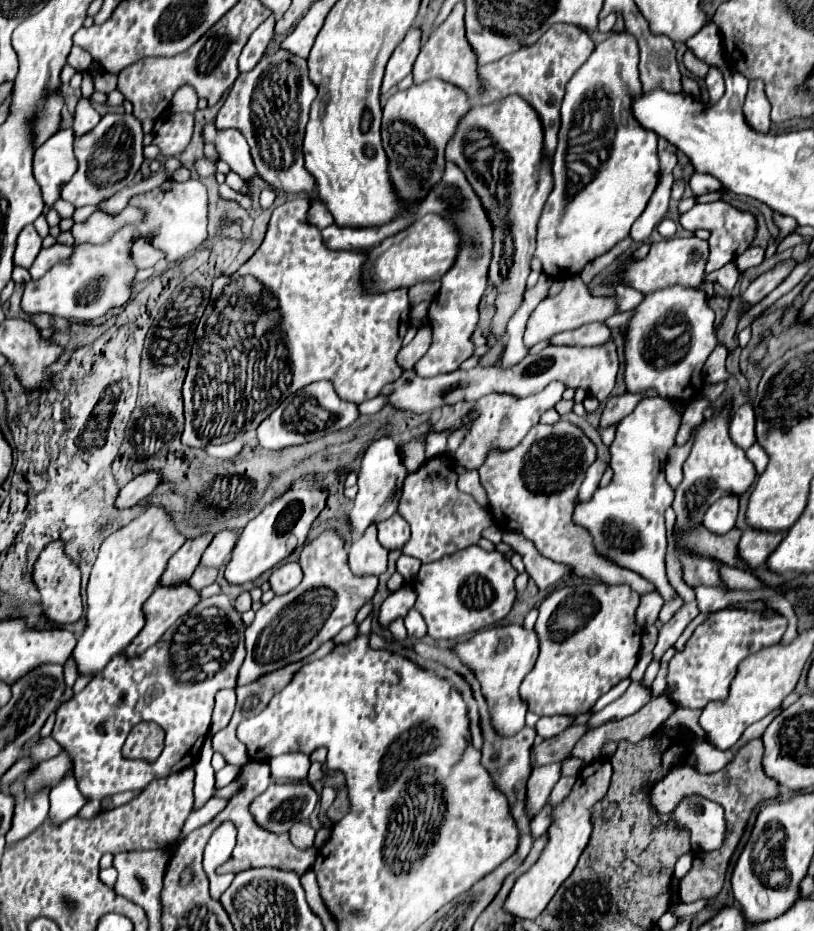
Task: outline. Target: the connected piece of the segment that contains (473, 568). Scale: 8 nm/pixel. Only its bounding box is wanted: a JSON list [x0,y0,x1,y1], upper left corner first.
[415,546,518,638]

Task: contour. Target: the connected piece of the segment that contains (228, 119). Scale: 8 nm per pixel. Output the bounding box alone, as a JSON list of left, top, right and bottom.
[217,48,317,200]

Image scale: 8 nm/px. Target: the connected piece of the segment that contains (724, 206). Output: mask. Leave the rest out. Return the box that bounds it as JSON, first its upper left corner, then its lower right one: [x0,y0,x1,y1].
[681,200,757,272]

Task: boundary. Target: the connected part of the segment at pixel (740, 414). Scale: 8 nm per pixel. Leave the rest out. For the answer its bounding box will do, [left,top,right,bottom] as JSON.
[729,404,755,450]

